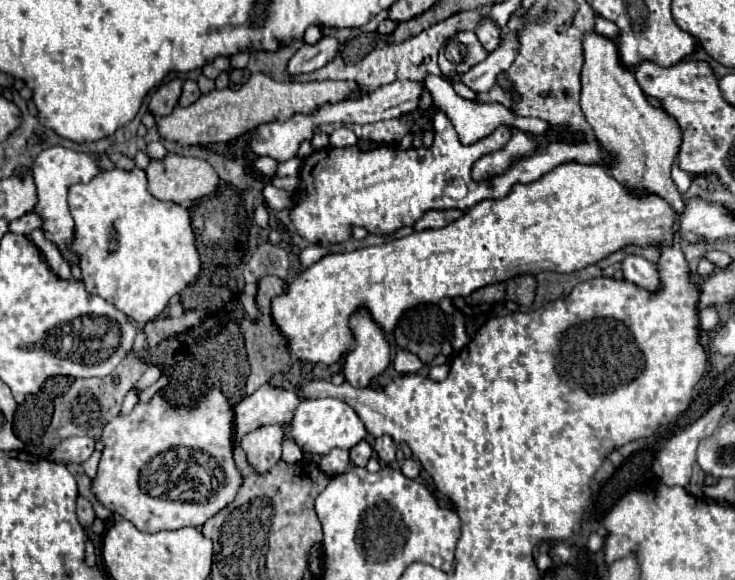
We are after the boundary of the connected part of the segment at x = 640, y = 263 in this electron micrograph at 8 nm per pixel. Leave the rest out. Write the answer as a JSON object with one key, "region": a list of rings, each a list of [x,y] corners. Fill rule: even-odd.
{"region":[[[628,254],[624,260],[622,260],[622,272],[624,272],[624,278],[646,288],[646,290],[658,290],[660,288],[660,280],[658,280],[658,274],[656,274],[656,266],[648,260],[644,260],[642,256],[636,256],[636,254]]]}

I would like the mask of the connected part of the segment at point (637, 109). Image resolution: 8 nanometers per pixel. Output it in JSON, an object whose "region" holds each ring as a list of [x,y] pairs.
{"region":[[[586,32],[582,36],[582,48],[584,66],[580,106],[596,134],[596,140],[614,158],[610,176],[624,184],[630,194],[660,196],[676,212],[676,216],[680,216],[684,202],[670,178],[670,170],[680,146],[680,130],[676,120],[670,118],[664,110],[648,104],[632,70],[620,64],[614,40],[596,32]]]}

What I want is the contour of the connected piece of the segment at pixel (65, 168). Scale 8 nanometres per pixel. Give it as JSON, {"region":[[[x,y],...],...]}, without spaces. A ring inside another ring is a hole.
{"region":[[[62,146],[46,148],[44,152],[38,154],[38,158],[32,164],[34,184],[36,184],[36,190],[38,190],[38,204],[36,204],[34,212],[38,212],[42,216],[42,220],[44,220],[42,230],[46,234],[46,238],[52,244],[56,244],[64,252],[64,256],[68,260],[72,260],[72,262],[78,262],[78,256],[68,250],[68,244],[70,244],[72,234],[74,234],[74,222],[72,222],[72,216],[70,216],[70,210],[68,210],[66,192],[68,192],[70,184],[88,182],[90,178],[94,178],[94,174],[98,174],[98,170],[100,168],[96,164],[96,158],[92,158],[88,154],[82,154],[82,152],[62,148]]]}

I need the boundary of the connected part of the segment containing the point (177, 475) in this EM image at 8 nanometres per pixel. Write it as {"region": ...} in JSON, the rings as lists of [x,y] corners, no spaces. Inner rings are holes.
{"region":[[[216,388],[208,390],[208,394],[198,400],[194,408],[172,410],[160,394],[156,394],[146,404],[136,404],[130,414],[116,416],[104,426],[102,442],[106,448],[102,450],[98,474],[90,486],[92,494],[102,506],[130,520],[142,532],[152,534],[158,530],[204,526],[206,520],[216,516],[226,504],[234,500],[242,482],[232,460],[232,414],[234,412],[228,406],[224,394]],[[142,474],[148,474],[148,492],[146,486],[140,484]]]}

